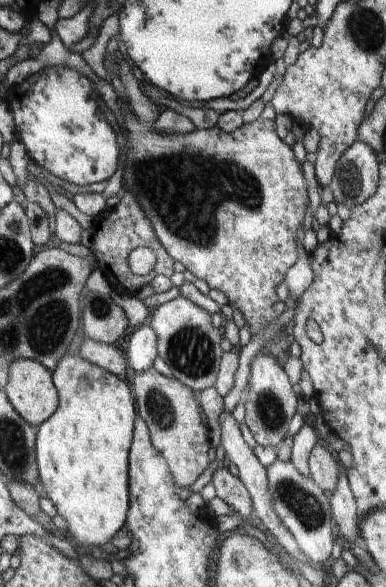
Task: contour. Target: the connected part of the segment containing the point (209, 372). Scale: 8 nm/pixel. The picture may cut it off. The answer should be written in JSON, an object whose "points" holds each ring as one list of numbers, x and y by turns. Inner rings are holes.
{"points":[[179,296,156,307,148,325,157,336,157,355,182,386,195,393,214,386,223,355,220,343,224,336,222,329,213,327,211,316,206,311]]}

